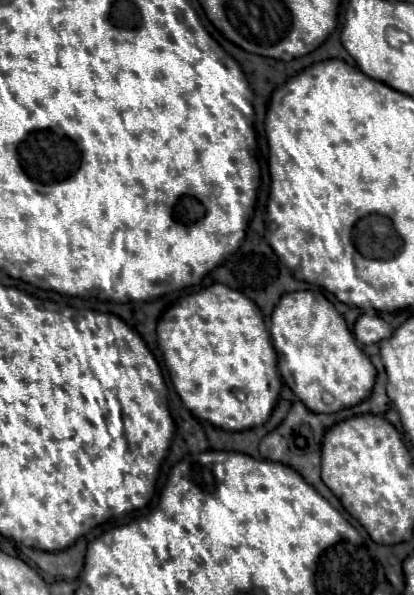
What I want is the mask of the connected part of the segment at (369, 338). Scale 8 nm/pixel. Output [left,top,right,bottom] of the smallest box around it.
[354,314,392,344]

